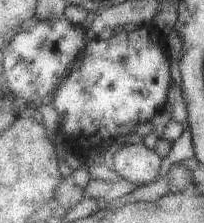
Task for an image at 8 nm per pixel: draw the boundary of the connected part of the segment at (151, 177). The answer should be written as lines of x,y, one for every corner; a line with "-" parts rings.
144,143
113,148
114,169
119,176
138,186
157,182
163,158

